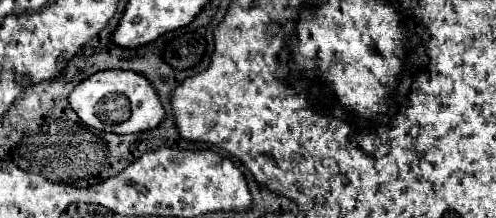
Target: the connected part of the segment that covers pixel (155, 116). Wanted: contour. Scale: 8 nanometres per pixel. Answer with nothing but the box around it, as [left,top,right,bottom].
[69,70,165,134]

